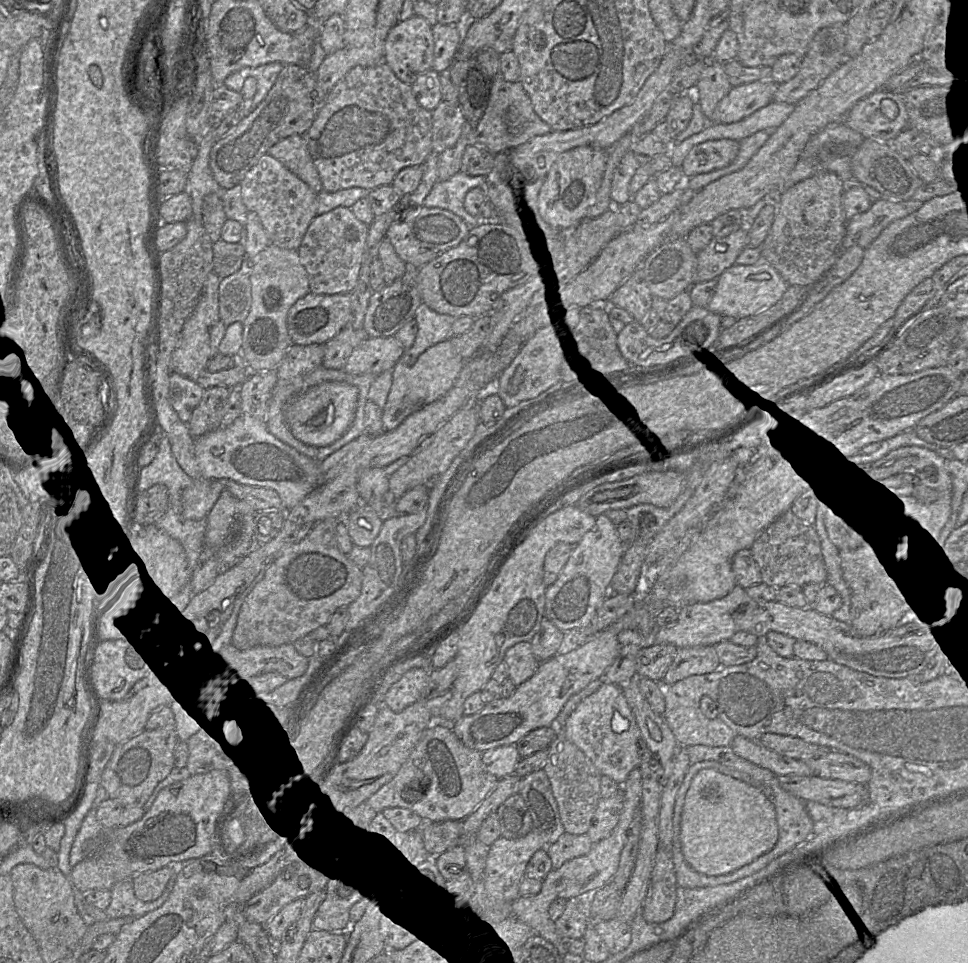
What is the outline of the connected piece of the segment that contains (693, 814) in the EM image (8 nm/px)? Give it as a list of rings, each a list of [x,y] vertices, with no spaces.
[[[713,768],[699,770],[687,790],[680,824],[680,848],[685,862],[697,873],[720,876],[768,852],[778,838],[775,808],[759,789]]]

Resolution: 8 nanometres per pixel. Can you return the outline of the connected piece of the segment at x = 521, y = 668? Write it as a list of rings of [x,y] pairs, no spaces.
[[[530,641],[519,642],[508,648],[503,662],[507,666],[508,679],[512,681],[515,687],[529,679],[539,665]]]

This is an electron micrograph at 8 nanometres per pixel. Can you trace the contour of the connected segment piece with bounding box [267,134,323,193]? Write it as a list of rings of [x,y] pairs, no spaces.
[[[306,134],[282,139],[269,148],[267,154],[279,160],[315,193],[323,189],[319,173],[308,150]]]

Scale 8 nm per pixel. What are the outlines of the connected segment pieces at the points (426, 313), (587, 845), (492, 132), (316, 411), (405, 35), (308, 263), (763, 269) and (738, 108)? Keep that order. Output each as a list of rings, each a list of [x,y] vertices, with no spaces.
[[[422,302],[415,312],[414,319],[418,325],[416,339],[399,360],[408,366],[414,365],[418,357],[429,347],[451,339],[453,337],[451,329],[456,318],[439,314]]]
[[[563,833],[556,841],[546,846],[546,853],[551,860],[552,870],[559,869],[566,862],[586,855],[593,844],[587,834],[571,835]]]
[[[500,71],[493,77],[490,98],[484,115],[473,128],[472,144],[479,145],[496,155],[509,151],[535,136],[551,132],[553,129],[535,112],[531,99],[520,81],[508,82]]]
[[[325,382],[295,396],[286,408],[286,419],[292,434],[306,445],[324,447],[333,444],[352,425],[357,410],[359,390],[356,386]]]
[[[414,15],[388,32],[383,62],[402,82],[412,85],[418,76],[432,70],[433,59],[432,26],[425,18]]]
[[[343,206],[313,219],[298,249],[308,274],[310,292],[332,295],[354,290],[362,267],[369,226],[357,219],[350,208]]]
[[[762,259],[753,265],[735,263],[718,277],[716,292],[707,308],[721,316],[732,316],[739,320],[773,306],[788,287],[789,284],[779,272]]]
[[[771,80],[732,87],[715,108],[712,123],[732,123],[753,114],[774,101],[776,87]]]

